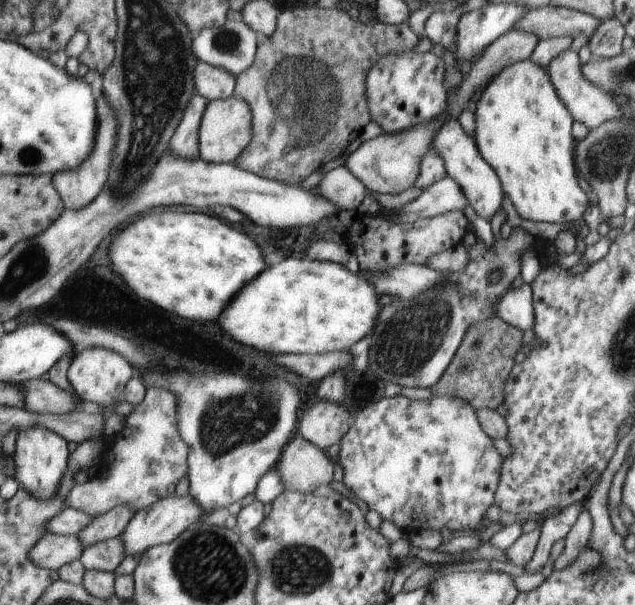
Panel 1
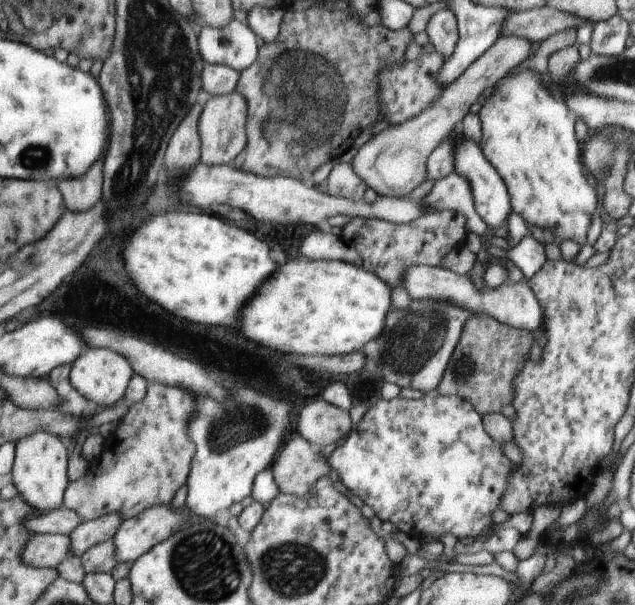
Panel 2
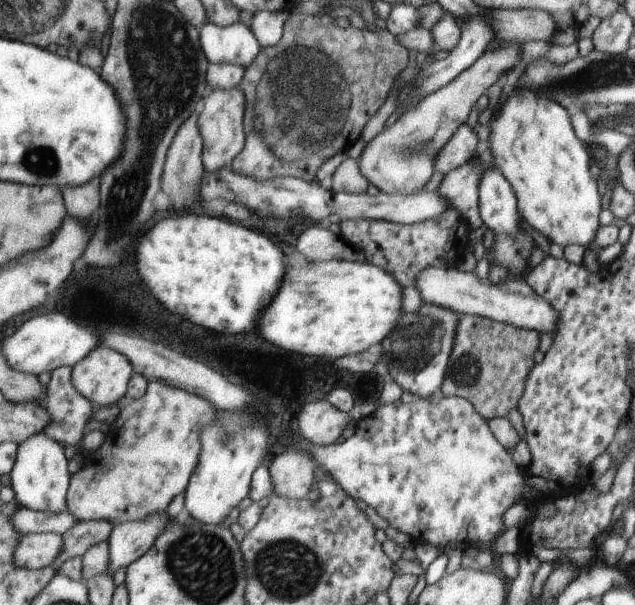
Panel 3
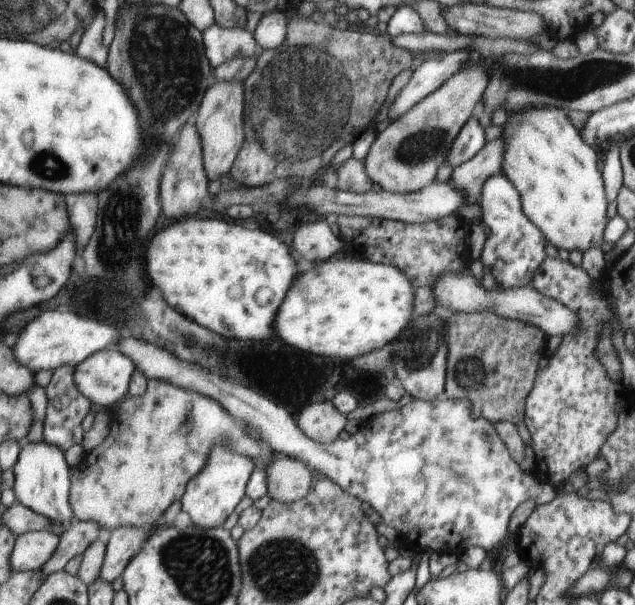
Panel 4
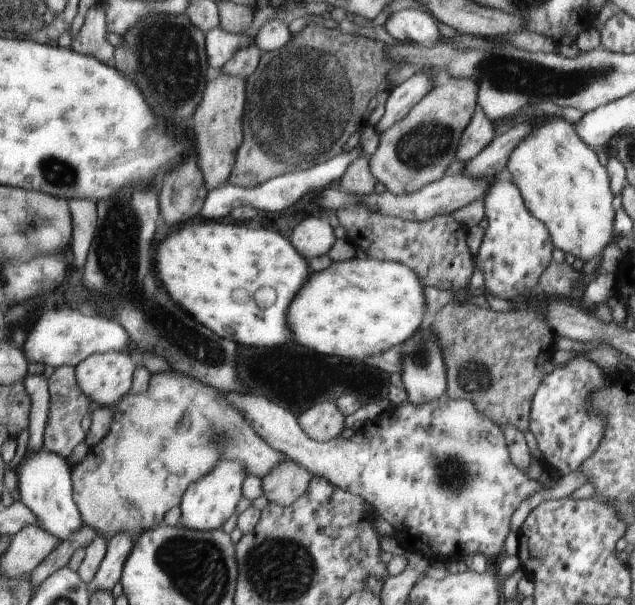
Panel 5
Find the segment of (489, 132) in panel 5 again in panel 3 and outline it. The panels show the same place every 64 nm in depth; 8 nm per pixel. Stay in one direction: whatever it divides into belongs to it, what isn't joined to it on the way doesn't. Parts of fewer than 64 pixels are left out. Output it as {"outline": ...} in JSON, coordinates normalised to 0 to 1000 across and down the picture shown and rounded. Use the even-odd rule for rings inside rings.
{"outline":[[[731,203],[724,207],[713,225],[696,241],[683,264],[683,286],[693,284],[696,291],[712,284],[717,278],[737,269],[737,264],[746,258],[753,245],[753,221],[743,208]]]}

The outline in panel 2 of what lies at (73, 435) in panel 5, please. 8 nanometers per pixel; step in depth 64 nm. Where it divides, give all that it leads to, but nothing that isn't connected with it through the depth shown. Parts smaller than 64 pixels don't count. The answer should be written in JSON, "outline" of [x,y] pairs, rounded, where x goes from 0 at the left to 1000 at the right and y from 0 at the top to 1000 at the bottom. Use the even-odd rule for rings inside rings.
{"outline":[[[101,602],[88,605],[77,618],[82,638],[93,646],[94,658],[99,660],[91,678],[104,684],[117,684],[126,694],[135,694],[142,689],[142,668],[139,668],[139,660],[123,651],[123,646],[113,638],[109,626],[110,612],[112,603]]]}

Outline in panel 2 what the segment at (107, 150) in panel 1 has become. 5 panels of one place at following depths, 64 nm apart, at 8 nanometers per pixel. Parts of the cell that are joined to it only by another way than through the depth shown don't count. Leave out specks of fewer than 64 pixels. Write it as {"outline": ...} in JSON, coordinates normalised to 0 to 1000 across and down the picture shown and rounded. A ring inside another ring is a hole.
{"outline":[[[154,268],[142,288],[132,288],[132,294],[104,294],[90,299],[91,314],[99,321],[106,347],[113,350],[135,350],[151,334],[162,327],[161,311],[161,268]]]}

